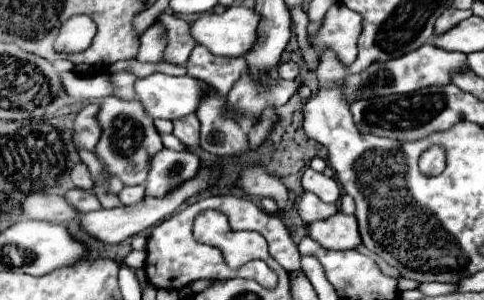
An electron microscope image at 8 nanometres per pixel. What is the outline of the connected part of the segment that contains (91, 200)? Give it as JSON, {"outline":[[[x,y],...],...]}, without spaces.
{"outline":[[[71,189],[71,191],[65,193],[65,197],[75,205],[75,209],[79,209],[79,213],[89,213],[89,211],[101,209],[101,203],[99,203],[99,199],[95,197],[93,191]]]}

